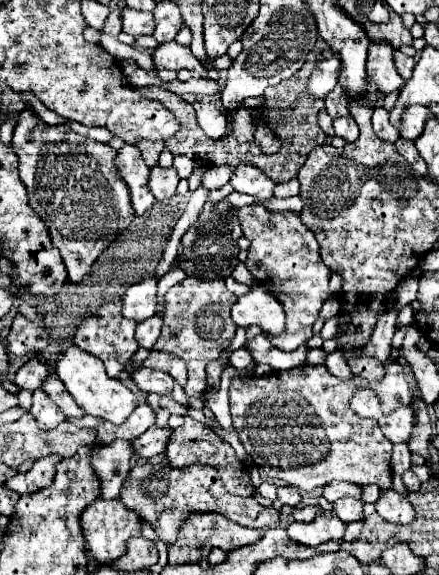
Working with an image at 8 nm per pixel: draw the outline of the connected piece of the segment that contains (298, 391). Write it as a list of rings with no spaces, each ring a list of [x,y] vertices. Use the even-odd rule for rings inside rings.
[[[302,365],[302,367],[294,367],[294,369],[290,369],[290,371],[272,371],[268,377],[254,377],[252,383],[242,383],[242,379],[234,377],[232,383],[230,383],[230,415],[232,415],[232,421],[234,421],[234,429],[236,429],[238,437],[240,437],[240,443],[244,445],[244,449],[246,449],[246,453],[252,457],[252,461],[254,461],[268,477],[272,477],[272,479],[276,479],[276,481],[280,481],[280,483],[284,483],[284,485],[288,485],[288,487],[292,485],[292,487],[298,487],[300,491],[314,491],[314,489],[318,489],[318,487],[322,487],[322,485],[326,485],[326,483],[330,483],[330,481],[352,481],[352,483],[356,483],[356,485],[370,485],[370,483],[374,483],[374,485],[378,485],[380,489],[390,489],[390,487],[392,487],[392,467],[390,467],[392,443],[382,435],[382,431],[380,431],[380,427],[378,427],[378,423],[376,423],[374,419],[362,419],[362,417],[358,417],[358,415],[354,413],[354,409],[350,407],[350,399],[352,399],[354,391],[356,391],[358,387],[368,387],[368,389],[372,389],[372,391],[376,393],[376,397],[380,399],[382,409],[398,409],[398,407],[402,407],[402,405],[408,405],[408,403],[412,401],[412,397],[414,397],[412,383],[410,383],[408,375],[404,373],[404,369],[402,369],[400,365],[388,367],[386,379],[384,379],[382,383],[376,383],[376,385],[366,383],[364,379],[358,379],[358,377],[352,377],[350,381],[342,381],[342,379],[334,377],[334,375],[326,369],[326,365]]]

